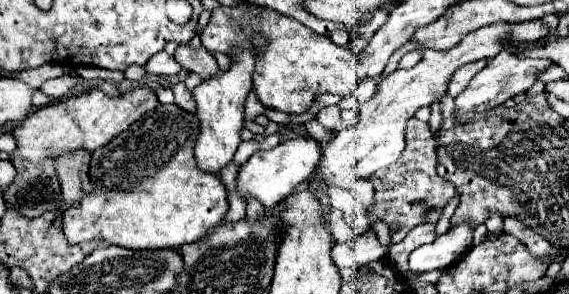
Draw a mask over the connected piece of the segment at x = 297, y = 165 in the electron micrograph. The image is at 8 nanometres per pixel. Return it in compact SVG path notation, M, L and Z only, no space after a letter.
M298 137L278 143L274 149L256 151L242 167L236 179L236 191L246 201L246 197L254 197L262 203L264 211L270 211L288 197L298 183L304 183L312 177L314 169L320 161L320 143L314 137Z

